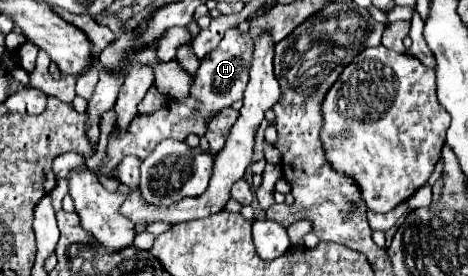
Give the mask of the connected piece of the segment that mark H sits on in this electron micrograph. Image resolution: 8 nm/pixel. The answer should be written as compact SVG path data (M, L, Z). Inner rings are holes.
M228 29L224 39L220 41L220 45L202 59L200 69L198 69L196 77L192 79L190 95L186 99L180 99L176 103L170 101L168 105L164 105L160 111L156 111L152 115L136 115L134 121L130 123L128 133L122 139L116 139L114 135L110 135L108 155L102 163L102 173L106 177L110 177L110 171L114 167L118 167L118 163L126 155L136 155L140 159L146 159L156 149L156 145L164 139L184 141L190 133L202 137L206 131L206 123L212 117L212 111L216 113L216 111L230 107L232 103L242 99L244 87L248 83L252 51L254 51L254 45L252 45L252 39L248 37L248 33L242 33L240 29Z

